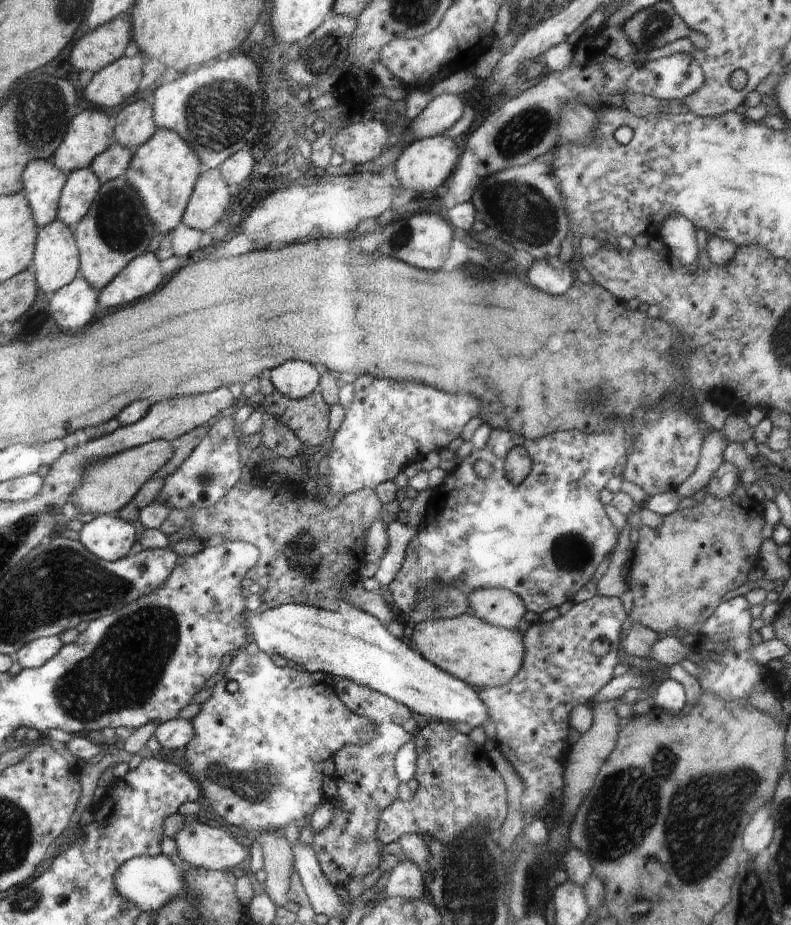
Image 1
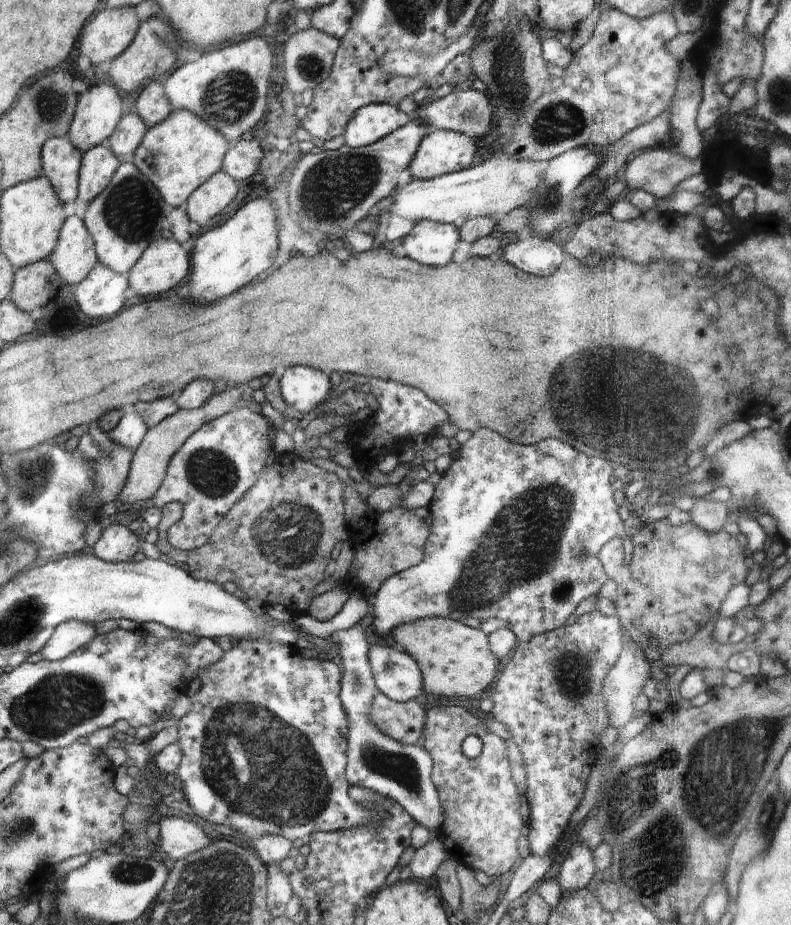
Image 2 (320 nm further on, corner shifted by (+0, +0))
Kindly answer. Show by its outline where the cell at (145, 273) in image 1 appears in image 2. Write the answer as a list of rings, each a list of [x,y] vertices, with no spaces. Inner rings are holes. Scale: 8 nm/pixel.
[[[174,238],[153,240],[129,270],[132,288],[140,296],[158,296],[172,290],[190,270],[186,250]]]

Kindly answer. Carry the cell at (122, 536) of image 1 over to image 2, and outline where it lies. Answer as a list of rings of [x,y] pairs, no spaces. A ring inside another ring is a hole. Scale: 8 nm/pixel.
[[[112,524],[102,530],[93,548],[98,558],[115,563],[134,561],[140,552],[144,552],[144,544],[140,544],[140,532],[133,532],[124,524]]]

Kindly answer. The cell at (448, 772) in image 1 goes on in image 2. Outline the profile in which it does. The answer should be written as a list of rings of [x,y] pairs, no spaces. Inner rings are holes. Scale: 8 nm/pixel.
[[[438,706],[430,708],[430,710],[425,712],[425,727],[423,730],[421,744],[430,753],[431,759],[433,760],[431,779],[435,784],[437,793],[439,794],[439,799],[441,800],[443,813],[445,816],[443,827],[441,828],[442,832],[436,834],[436,836],[441,838],[444,841],[444,844],[447,846],[449,858],[454,859],[459,864],[464,864],[464,866],[467,866],[469,869],[481,870],[490,877],[493,875],[496,876],[496,874],[504,874],[505,872],[508,872],[516,867],[520,860],[517,842],[522,831],[525,829],[524,823],[522,822],[522,815],[520,815],[520,804],[522,804],[522,802],[520,801],[518,789],[516,789],[516,785],[512,780],[512,774],[510,774],[510,763],[508,762],[508,753],[506,752],[506,744],[504,741],[504,739],[501,739],[498,737],[498,735],[492,733],[488,727],[486,727],[486,724],[481,718],[477,718],[476,716],[472,715],[470,710],[467,710],[462,706]],[[470,734],[480,737],[480,740],[483,742],[482,753],[475,759],[468,759],[462,753],[462,749],[460,748],[462,746],[462,741],[467,736],[470,736]]]

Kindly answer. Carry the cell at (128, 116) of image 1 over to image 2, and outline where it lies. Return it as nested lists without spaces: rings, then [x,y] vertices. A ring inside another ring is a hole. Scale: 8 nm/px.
[[[152,82],[142,90],[136,99],[135,108],[148,127],[165,121],[173,111],[160,82]]]

